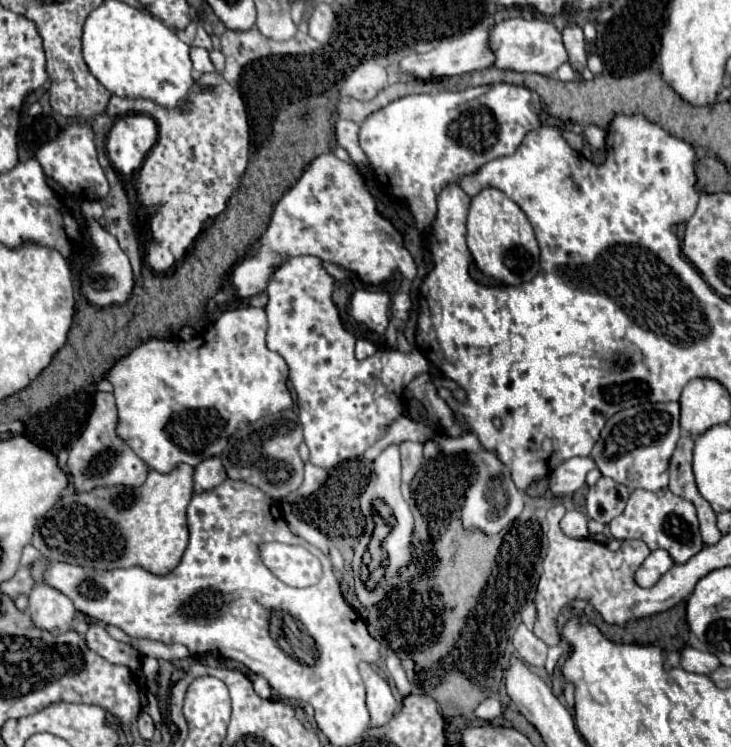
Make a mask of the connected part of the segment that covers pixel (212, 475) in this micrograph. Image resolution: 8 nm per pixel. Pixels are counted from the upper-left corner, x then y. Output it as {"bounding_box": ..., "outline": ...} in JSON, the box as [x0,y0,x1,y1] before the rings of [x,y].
{"bounding_box":[195,456,227,492],"outline":[[[213,456],[211,460],[203,460],[203,464],[195,466],[195,492],[211,490],[213,486],[221,484],[225,478],[227,472],[219,456]]]}

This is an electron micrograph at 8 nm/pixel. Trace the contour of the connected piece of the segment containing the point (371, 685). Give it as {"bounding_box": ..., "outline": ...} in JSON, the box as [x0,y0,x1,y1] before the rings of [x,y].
{"bounding_box":[359,662,399,728],"outline":[[[361,662],[359,672],[367,686],[367,708],[371,714],[371,728],[381,728],[393,718],[399,702],[393,698],[389,682],[377,670],[373,670],[371,664]]]}

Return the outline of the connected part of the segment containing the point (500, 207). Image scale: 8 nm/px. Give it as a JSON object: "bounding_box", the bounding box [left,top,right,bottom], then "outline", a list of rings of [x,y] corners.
{"bounding_box":[467,186,539,284],"outline":[[[487,186],[471,198],[467,216],[467,246],[479,270],[503,284],[523,284],[539,272],[539,246],[525,212],[501,190]]]}

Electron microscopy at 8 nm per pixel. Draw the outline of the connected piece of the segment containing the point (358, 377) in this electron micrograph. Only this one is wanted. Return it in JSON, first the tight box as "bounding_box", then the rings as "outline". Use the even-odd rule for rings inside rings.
{"bounding_box":[265,256,429,468],"outline":[[[293,256],[279,264],[271,274],[267,284],[269,302],[265,306],[269,318],[267,348],[281,354],[289,366],[289,380],[297,392],[305,444],[311,452],[309,462],[321,468],[333,468],[343,460],[359,458],[369,446],[373,446],[385,434],[385,428],[401,416],[405,386],[415,376],[429,370],[429,360],[417,348],[411,352],[379,349],[363,362],[355,360],[355,335],[345,327],[333,302],[333,290],[337,286],[339,280],[323,268],[323,260],[317,256]]]}

